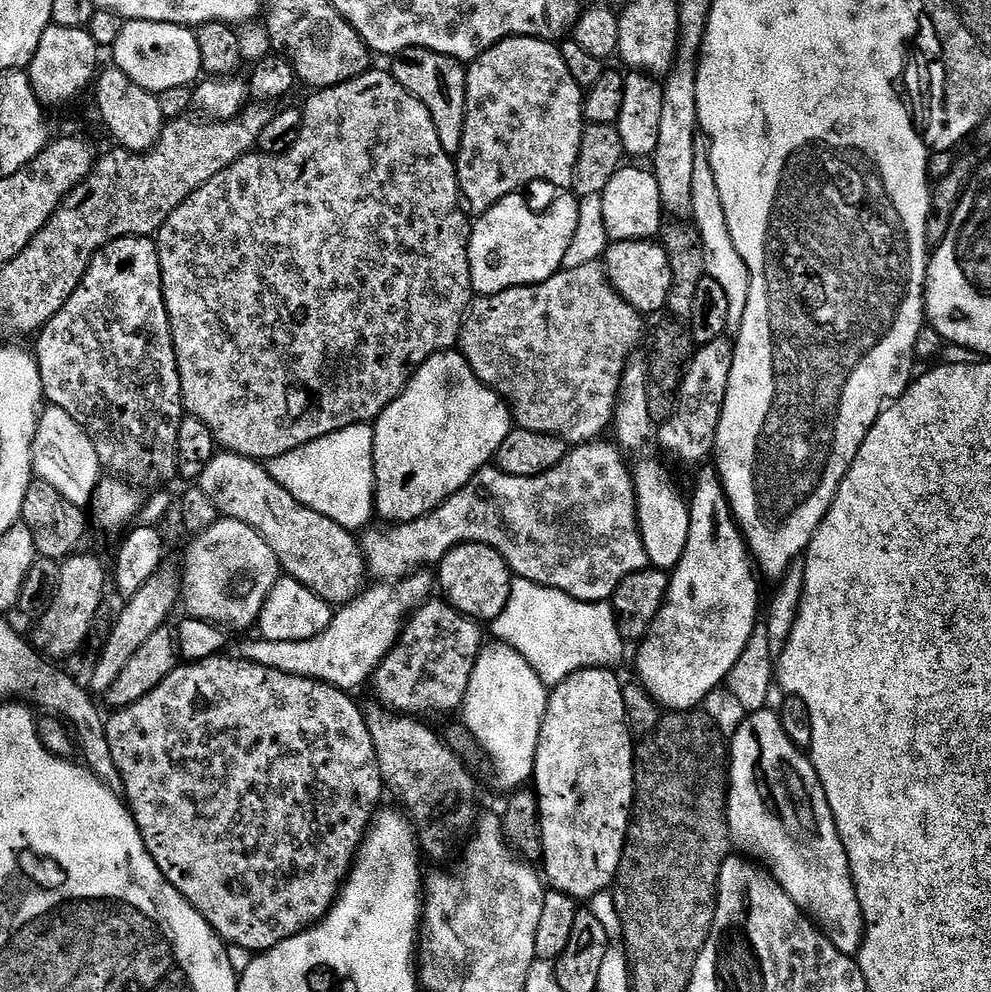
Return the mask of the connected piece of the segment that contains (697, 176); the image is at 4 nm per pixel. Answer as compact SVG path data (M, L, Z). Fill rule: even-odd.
M697 135L694 142L694 186L692 187L692 214L694 231L700 238L700 249L704 251L704 270L707 276L714 278L718 286L722 286L726 299L730 301L728 315L729 329L739 329L744 321L748 295L750 294L750 270L748 264L742 262L742 254L738 254L738 246L734 246L734 238L730 238L730 226L726 226L726 210L722 210L722 198L718 194L718 182L714 182L714 170L710 166L710 154L707 136Z

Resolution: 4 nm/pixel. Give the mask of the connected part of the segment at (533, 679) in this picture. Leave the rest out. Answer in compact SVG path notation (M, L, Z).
M488 642L476 655L476 665L470 674L470 686L464 699L462 724L478 748L480 744L481 750L488 755L496 771L498 787L516 790L532 780L549 695L549 685L538 678L535 670L513 648L499 642Z

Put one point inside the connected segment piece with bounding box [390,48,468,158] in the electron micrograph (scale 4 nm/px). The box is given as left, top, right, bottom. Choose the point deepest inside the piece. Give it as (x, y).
(440, 82)

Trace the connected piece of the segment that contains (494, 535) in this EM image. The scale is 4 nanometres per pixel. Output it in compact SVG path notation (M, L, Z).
M604 443L575 445L558 466L541 476L522 478L518 474L499 472L496 466L482 468L464 489L449 496L430 515L405 524L369 527L363 533L364 538L362 536L367 571L371 575L373 572L377 581L391 582L425 566L439 565L442 557L458 544L485 544L498 550L521 580L562 590L576 600L611 601L616 587L635 572L645 571L649 560L636 519L632 468L615 443Z

